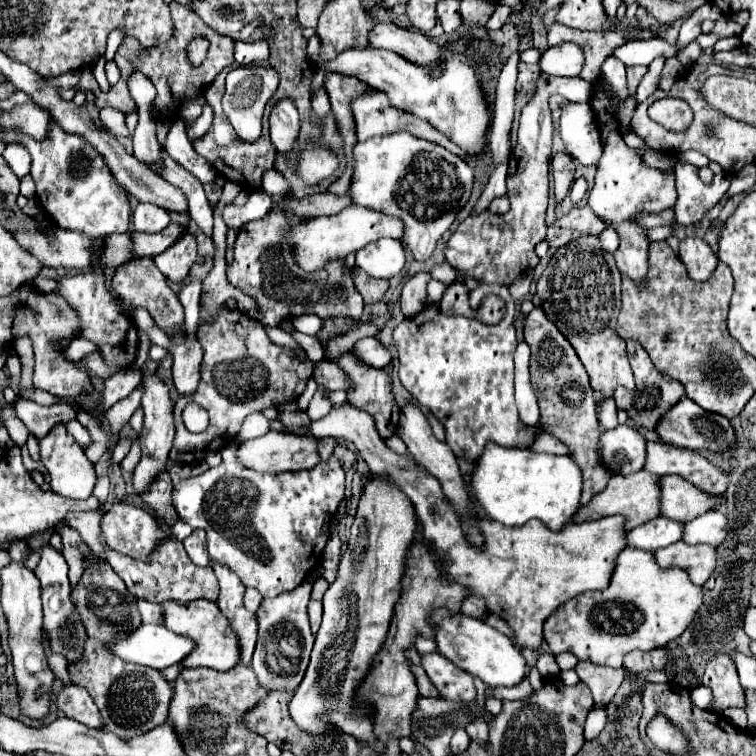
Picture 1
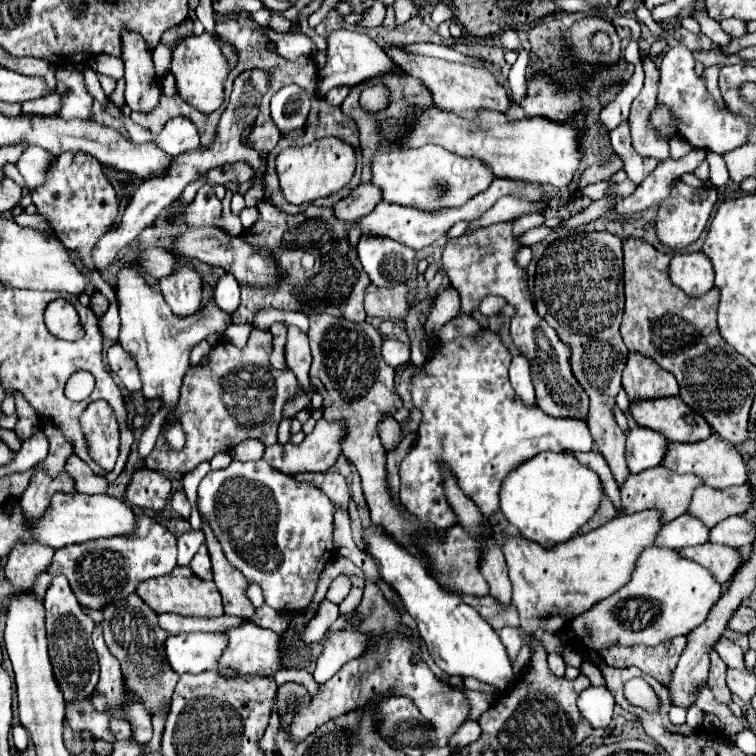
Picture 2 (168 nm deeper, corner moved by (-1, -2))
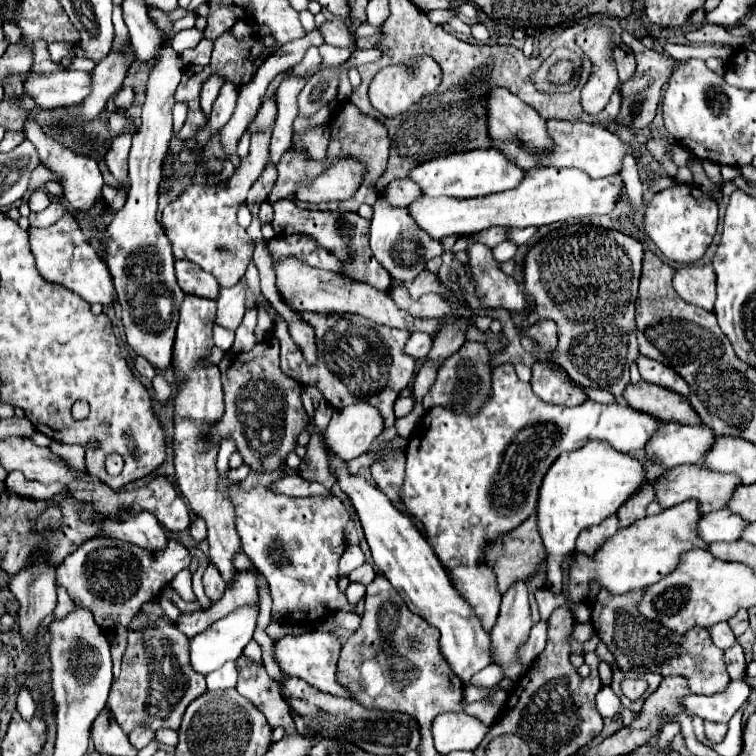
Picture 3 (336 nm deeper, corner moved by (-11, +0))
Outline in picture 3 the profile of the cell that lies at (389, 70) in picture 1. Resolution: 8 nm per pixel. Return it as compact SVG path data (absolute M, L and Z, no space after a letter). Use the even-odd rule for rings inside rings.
M340 18L324 20L324 24L318 26L318 32L324 36L324 42L330 46L350 46L352 44L352 34L344 26L344 20Z

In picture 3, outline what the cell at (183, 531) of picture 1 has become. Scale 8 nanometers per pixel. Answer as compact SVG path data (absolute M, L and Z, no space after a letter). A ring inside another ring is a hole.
M184 568L182 572L176 574L176 578L170 582L170 588L186 602L196 602L196 596L192 592L192 574L188 568Z

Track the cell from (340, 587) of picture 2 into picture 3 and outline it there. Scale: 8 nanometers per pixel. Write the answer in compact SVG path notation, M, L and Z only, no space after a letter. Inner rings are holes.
M364 562L360 568L356 568L352 574L350 574L350 582L360 582L360 584L370 584L372 580L374 580L374 576L376 576L376 572L374 572L374 568L368 564L368 562Z

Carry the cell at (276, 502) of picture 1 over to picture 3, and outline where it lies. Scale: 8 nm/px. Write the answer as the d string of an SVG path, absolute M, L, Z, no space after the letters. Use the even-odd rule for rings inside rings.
M224 438L218 452L218 470L220 470L220 492L228 492L236 508L236 530L242 538L242 550L250 556L258 572L266 576L272 592L272 622L316 622L332 612L356 612L356 606L346 600L346 594L338 588L338 560L346 550L342 536L344 524L350 520L346 506L336 496L306 496L290 498L284 494L272 494L268 486L258 486L254 490L240 490L240 484L228 480L228 458L234 452L234 442Z

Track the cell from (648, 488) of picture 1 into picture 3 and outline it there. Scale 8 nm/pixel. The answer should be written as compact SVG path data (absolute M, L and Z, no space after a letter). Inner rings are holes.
M684 464L684 466L676 466L672 470L668 470L666 478L660 478L654 488L656 488L656 500L662 504L662 508L670 508L674 504L680 504L684 500L698 500L700 502L700 512L702 514L710 514L716 510L722 510L728 506L736 486L740 486L740 478L738 474L722 474L722 472L714 472L704 464Z

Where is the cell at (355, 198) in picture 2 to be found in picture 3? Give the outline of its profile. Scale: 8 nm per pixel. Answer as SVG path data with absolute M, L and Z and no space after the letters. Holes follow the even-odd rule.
M410 178L404 180L394 180L388 184L386 192L382 194L392 206L410 206L416 198L424 196L420 186L416 186L416 182L412 182Z

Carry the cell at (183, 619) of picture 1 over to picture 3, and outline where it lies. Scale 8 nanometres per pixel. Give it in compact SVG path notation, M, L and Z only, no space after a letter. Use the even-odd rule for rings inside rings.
M314 630L314 632L300 634L300 636L286 636L286 638L274 642L274 652L276 652L276 662L278 662L278 666L284 674L298 676L298 678L310 682L312 686L316 686L322 692L344 696L344 698L350 696L348 690L336 678L336 664L338 664L338 656L340 656L340 640L334 634Z

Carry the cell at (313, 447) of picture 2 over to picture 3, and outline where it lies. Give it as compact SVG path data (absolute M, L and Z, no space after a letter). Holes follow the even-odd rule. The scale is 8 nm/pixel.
M360 402L332 414L332 424L326 428L326 442L332 452L350 462L364 454L382 430L384 422L376 406Z

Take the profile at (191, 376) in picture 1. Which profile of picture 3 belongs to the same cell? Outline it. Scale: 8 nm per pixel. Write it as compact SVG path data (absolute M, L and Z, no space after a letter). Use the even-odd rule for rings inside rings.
M214 326L214 344L220 350L230 350L234 344L234 332L232 330L224 330L222 326Z

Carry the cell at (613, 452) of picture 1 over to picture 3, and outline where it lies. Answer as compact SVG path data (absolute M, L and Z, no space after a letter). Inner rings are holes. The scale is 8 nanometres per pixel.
M668 422L656 432L652 442L648 442L646 454L650 454L654 460L658 458L664 468L698 464L710 450L710 446L714 446L714 442L716 434L710 426Z

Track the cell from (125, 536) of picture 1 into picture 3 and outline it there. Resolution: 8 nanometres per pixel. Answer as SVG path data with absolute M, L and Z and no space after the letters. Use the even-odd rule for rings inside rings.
M94 538L80 550L66 556L56 568L56 586L66 588L68 596L92 612L96 624L110 632L116 626L130 628L132 618L144 602L154 600L160 590L182 570L190 566L190 552L176 540L170 540L166 550L148 552L134 544L116 538Z

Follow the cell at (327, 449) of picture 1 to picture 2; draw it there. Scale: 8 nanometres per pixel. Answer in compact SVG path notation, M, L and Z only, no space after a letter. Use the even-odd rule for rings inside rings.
M328 470L328 472L322 472L322 474L298 474L296 478L316 484L318 488L322 488L322 490L328 494L328 498L330 498L336 506L340 506L342 510L348 510L350 494L348 494L346 480L344 480L344 476L342 476L340 472Z

